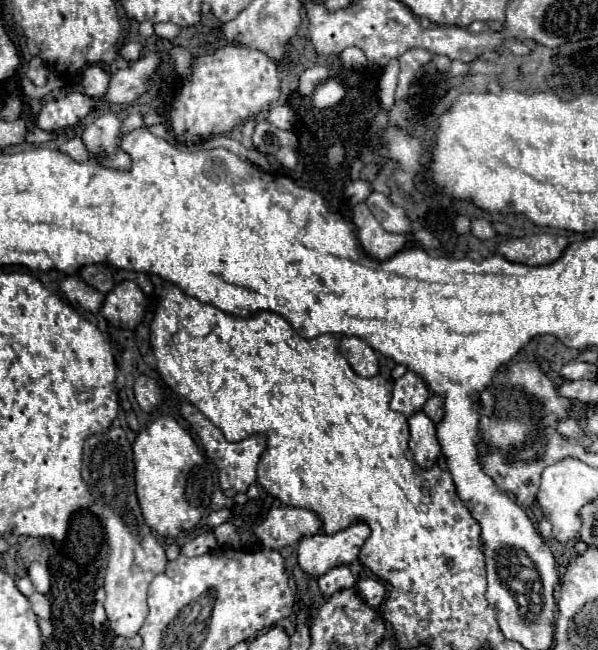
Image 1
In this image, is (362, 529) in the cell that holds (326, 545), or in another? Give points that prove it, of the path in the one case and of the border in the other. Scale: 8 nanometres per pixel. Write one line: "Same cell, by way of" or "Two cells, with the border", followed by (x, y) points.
Same cell, by way of (355, 530)

